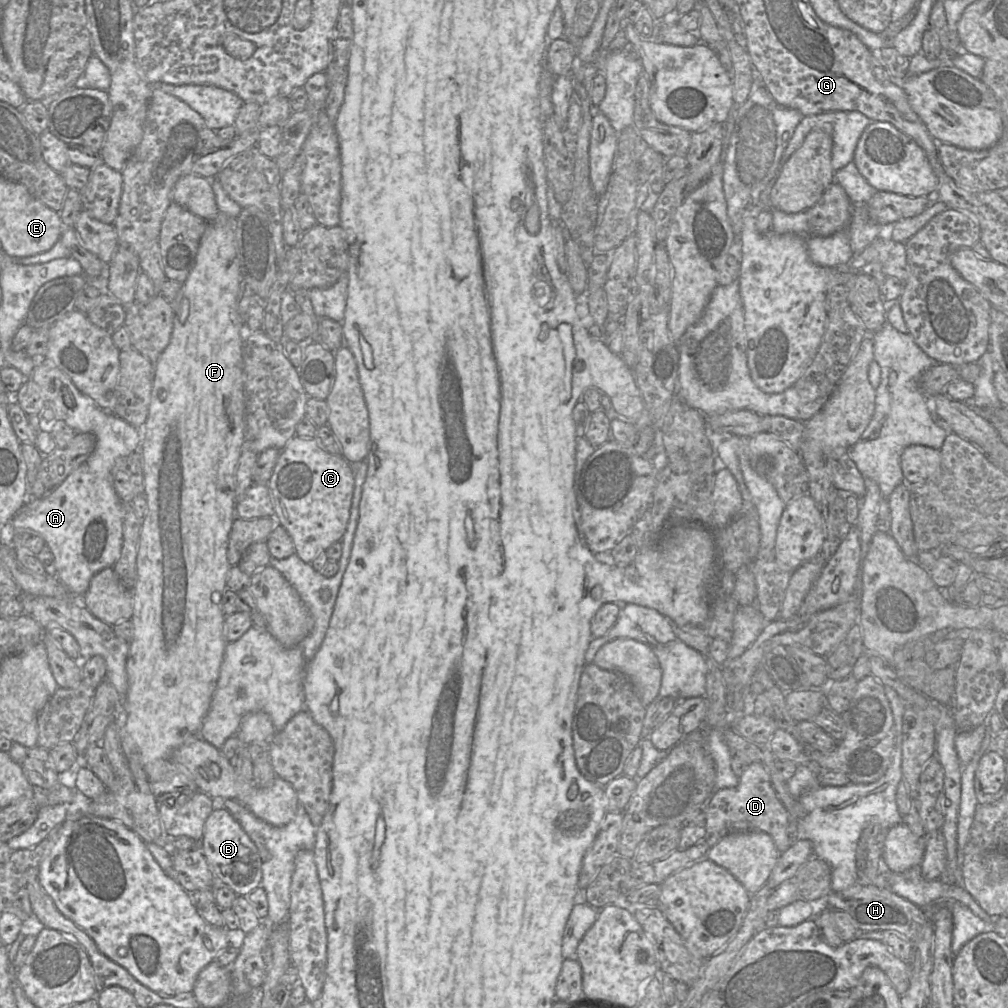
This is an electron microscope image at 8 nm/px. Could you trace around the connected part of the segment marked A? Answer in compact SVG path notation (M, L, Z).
M36 359L28 378L40 387L41 395L55 411L56 419L65 421L77 434L92 433L96 437L95 448L84 463L47 495L28 500L11 520L13 528L29 528L42 536L54 555L56 577L71 595L81 598L89 588L91 578L104 568L114 567L120 558L122 501L113 487L111 471L119 457L140 451L140 431L100 408L48 359Z

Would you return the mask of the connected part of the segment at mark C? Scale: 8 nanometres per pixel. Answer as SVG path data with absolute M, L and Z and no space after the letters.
M295 435L281 450L267 484L272 495L274 518L292 537L295 552L304 562L311 563L333 543L341 542L350 517L354 494L354 474L343 456L331 454L316 438Z

